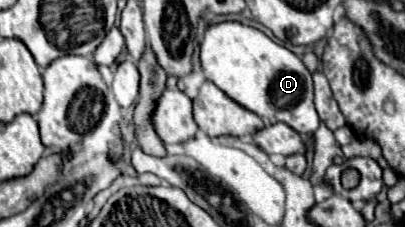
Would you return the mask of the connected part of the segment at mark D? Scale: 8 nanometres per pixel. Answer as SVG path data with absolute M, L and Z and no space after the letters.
M223 22L217 26L209 26L201 42L201 66L207 80L211 80L217 88L221 88L237 104L255 112L267 124L285 122L299 134L313 134L319 128L319 116L313 106L311 72L303 66L299 56L289 52L285 46L273 42L271 38L267 38L261 30L239 22Z

